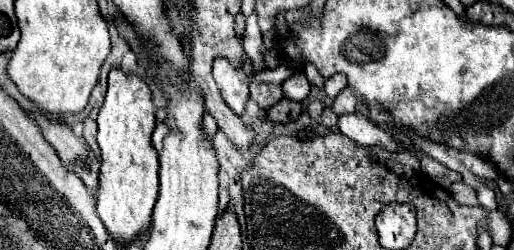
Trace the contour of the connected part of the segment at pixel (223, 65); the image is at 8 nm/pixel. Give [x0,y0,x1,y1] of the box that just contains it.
[213,56,249,116]

